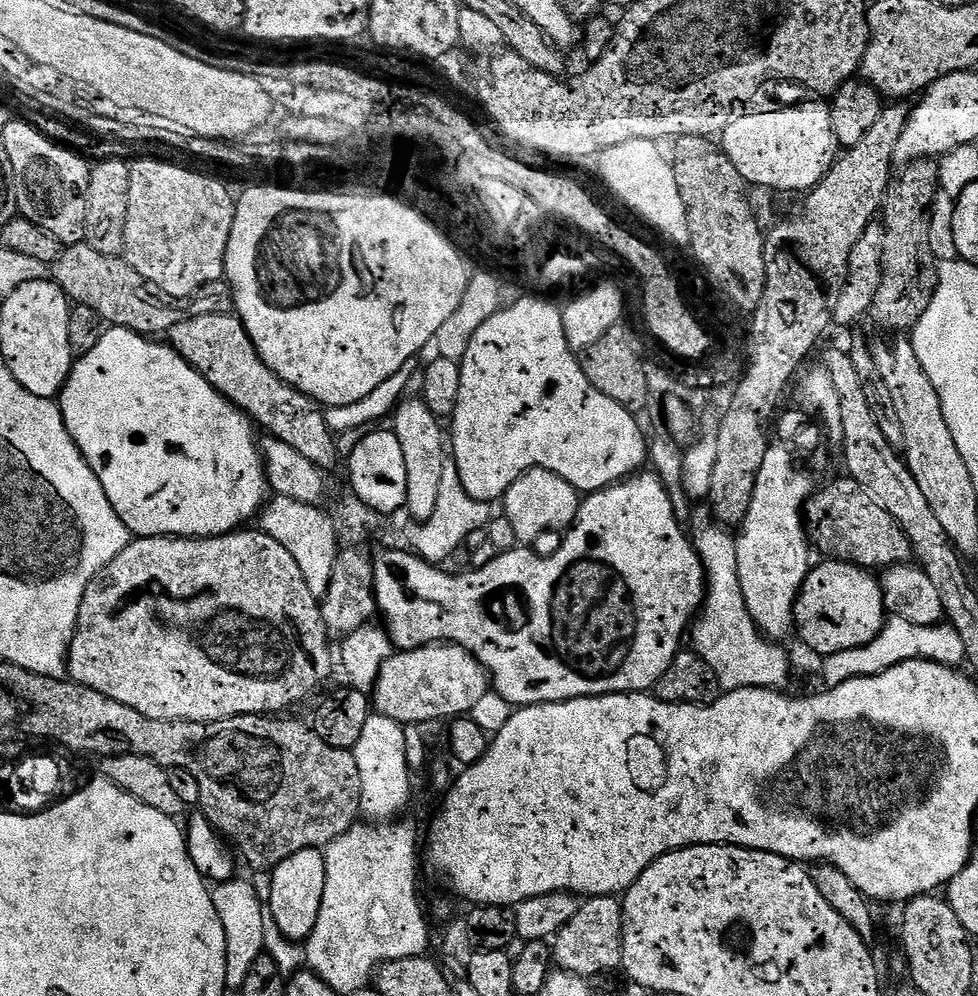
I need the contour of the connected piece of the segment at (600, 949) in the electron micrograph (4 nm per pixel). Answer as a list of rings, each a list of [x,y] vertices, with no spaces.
[[[590,896],[581,903],[578,914],[558,930],[558,934],[550,941],[552,958],[555,967],[562,972],[573,972],[575,976],[593,978],[603,972],[619,969],[624,963],[622,958],[622,922],[624,921],[624,905],[616,896]]]

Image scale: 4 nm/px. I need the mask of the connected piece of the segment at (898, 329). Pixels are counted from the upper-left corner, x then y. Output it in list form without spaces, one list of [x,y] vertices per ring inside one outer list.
[[[935,159],[913,160],[903,169],[904,176],[897,175],[884,193],[882,205],[883,236],[881,238],[881,281],[870,311],[880,328],[892,334],[904,334],[915,328],[916,323],[926,314],[936,293],[938,261],[930,250],[930,214],[934,198],[940,193],[940,166]]]

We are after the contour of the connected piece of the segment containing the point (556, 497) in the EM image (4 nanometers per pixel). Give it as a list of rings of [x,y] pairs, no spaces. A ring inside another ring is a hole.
[[[531,468],[516,479],[510,490],[506,490],[502,498],[502,515],[510,522],[510,526],[514,526],[517,545],[532,546],[539,536],[544,536],[547,532],[560,534],[571,528],[576,523],[581,503],[581,493],[570,486],[566,478],[545,468]]]

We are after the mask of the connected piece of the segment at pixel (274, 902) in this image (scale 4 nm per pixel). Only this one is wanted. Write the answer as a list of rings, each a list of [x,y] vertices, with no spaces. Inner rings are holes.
[[[319,848],[298,850],[298,854],[290,854],[276,869],[276,881],[266,892],[266,908],[270,913],[271,923],[288,940],[307,941],[314,930],[314,922],[318,922],[318,910],[322,910],[322,890],[326,890],[326,862],[323,851]]]

